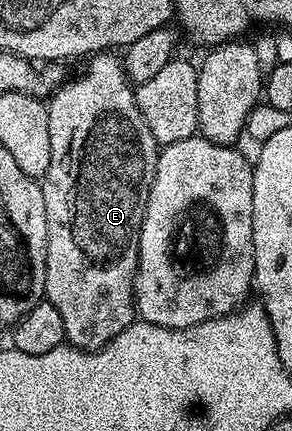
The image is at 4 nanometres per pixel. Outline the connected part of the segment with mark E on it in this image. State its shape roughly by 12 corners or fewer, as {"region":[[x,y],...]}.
{"region":[[123,61],[49,97],[45,299],[65,343],[135,323],[160,145]]}

